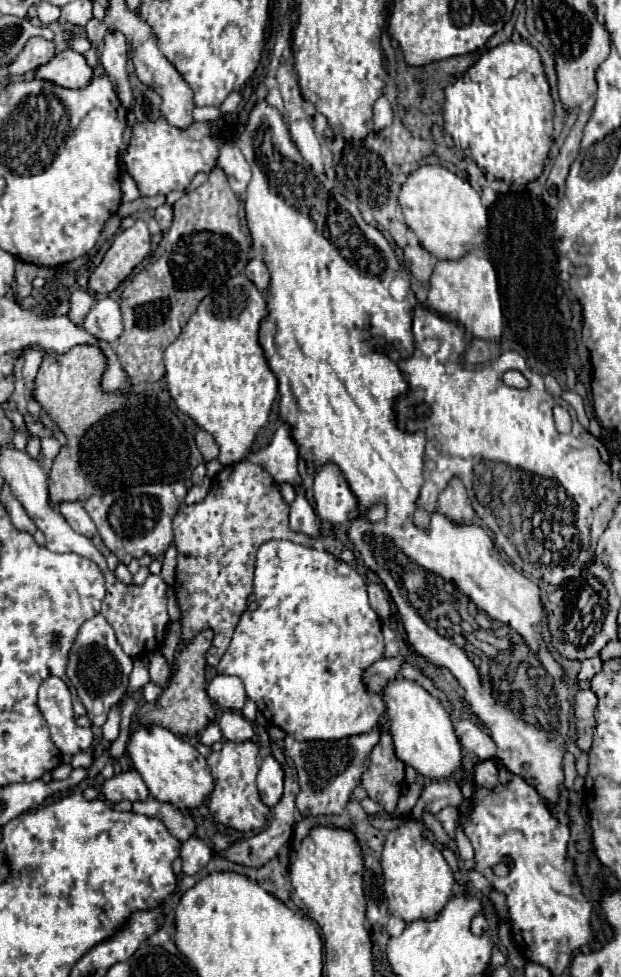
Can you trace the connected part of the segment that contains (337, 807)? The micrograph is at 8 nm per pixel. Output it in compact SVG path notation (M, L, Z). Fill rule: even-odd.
M379 730L349 736L341 740L305 740L299 742L293 736L285 738L285 752L295 764L301 792L297 796L297 808L301 816L317 814L341 814L351 792L361 784L361 776L369 768L369 756L379 740Z

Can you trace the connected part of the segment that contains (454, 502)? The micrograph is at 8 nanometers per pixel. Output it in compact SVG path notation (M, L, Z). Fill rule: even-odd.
M451 480L449 488L439 496L439 512L453 522L475 522L475 512L467 500L465 488L459 480ZM447 498L447 500L445 500Z

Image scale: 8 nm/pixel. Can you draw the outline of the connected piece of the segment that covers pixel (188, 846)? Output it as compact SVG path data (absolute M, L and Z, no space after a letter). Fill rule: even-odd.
M193 836L181 844L181 858L183 858L183 874L195 876L209 864L211 848L205 840Z

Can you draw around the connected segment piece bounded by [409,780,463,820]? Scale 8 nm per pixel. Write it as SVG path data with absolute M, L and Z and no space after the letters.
M453 780L447 782L433 782L423 790L423 796L417 800L415 808L411 810L409 818L421 820L421 812L423 810L431 810L431 812L439 812L445 806L461 806L463 796L459 786Z

